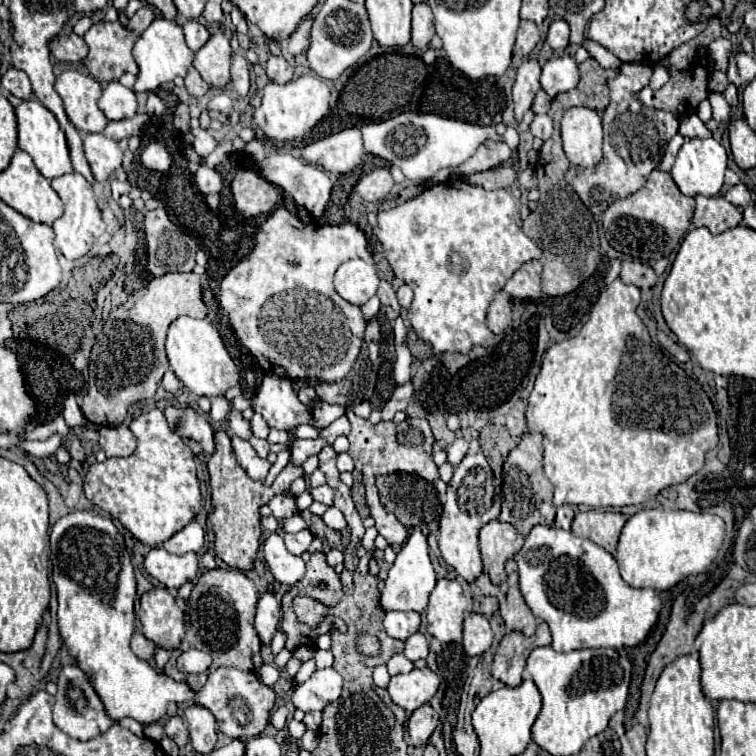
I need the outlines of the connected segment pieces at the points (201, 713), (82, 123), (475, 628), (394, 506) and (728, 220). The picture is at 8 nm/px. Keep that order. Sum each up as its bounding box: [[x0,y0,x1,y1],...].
[[185,705,217,755],[55,71,109,133],[463,613,493,655],[377,473,439,535],[693,195,741,235]]

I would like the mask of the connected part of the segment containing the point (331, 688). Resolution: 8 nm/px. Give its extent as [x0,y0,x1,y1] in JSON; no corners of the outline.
[293,669,341,711]

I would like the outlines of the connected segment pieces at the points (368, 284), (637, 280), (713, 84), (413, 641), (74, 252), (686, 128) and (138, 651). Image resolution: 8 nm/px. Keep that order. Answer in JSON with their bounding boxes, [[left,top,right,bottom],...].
[[335,259,377,305],[621,261,657,289],[709,71,729,93],[405,633,429,661],[51,173,105,259],[679,113,711,139],[131,633,155,659]]

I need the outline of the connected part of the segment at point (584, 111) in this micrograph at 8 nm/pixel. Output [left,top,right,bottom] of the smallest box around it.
[561,107,603,167]

